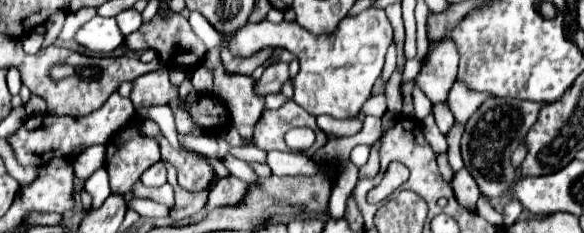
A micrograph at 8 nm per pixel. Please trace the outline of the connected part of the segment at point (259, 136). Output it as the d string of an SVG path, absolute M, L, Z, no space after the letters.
M286 101L280 109L266 109L254 125L254 145L266 152L290 151L284 143L284 133L292 127L310 127L316 133L316 141L304 153L312 157L328 139L326 133L318 129L316 117L302 111L294 101Z

